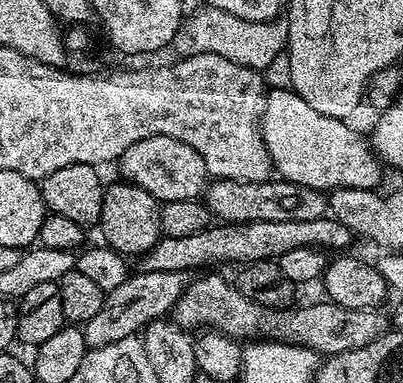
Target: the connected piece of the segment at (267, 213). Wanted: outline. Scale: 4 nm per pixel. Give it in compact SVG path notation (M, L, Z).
M214 179L204 190L204 200L211 214L219 222L232 225L247 225L253 221L268 223L312 221L325 217L328 213L328 197L323 190L304 187L281 179L260 183L244 183L236 179Z

